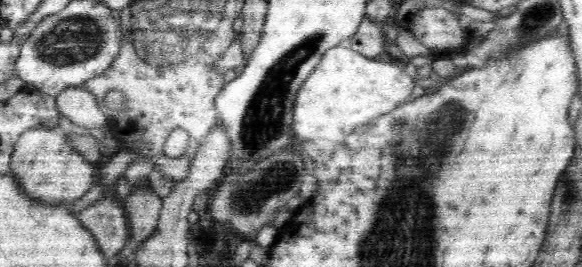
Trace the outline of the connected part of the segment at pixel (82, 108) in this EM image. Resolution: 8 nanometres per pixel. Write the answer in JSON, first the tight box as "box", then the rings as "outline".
{"box":[56,87,107,130],"outline":[[[65,87],[56,95],[56,106],[61,115],[79,127],[87,130],[105,127],[107,116],[98,106],[96,97],[80,87]]]}

